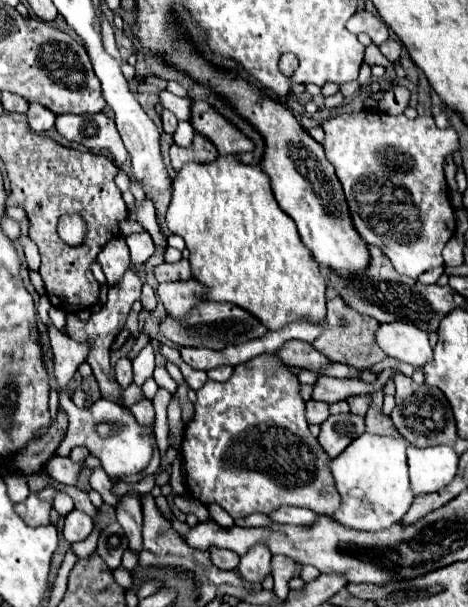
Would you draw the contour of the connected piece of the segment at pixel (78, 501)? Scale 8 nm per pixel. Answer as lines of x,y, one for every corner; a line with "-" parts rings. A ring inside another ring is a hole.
71,485
64,486
63,490
72,498
75,509
88,514
92,519
94,519
97,510
89,499
87,492
81,491
77,487

